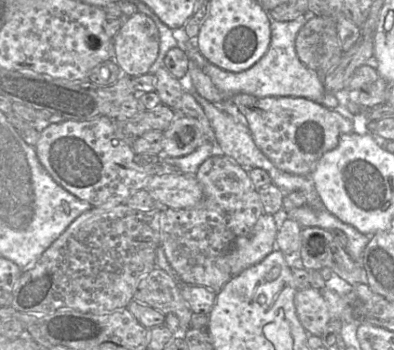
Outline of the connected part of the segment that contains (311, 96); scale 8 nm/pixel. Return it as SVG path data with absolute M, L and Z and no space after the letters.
M309 10L293 21L271 21L271 42L264 56L249 69L234 73L225 71L210 62L199 67L208 75L226 98L234 94L244 93L258 98L265 97L301 97L317 102L326 108L334 109L338 106L335 94L328 93L323 85L323 77L316 71L308 69L298 58L295 40L300 29L314 17Z

